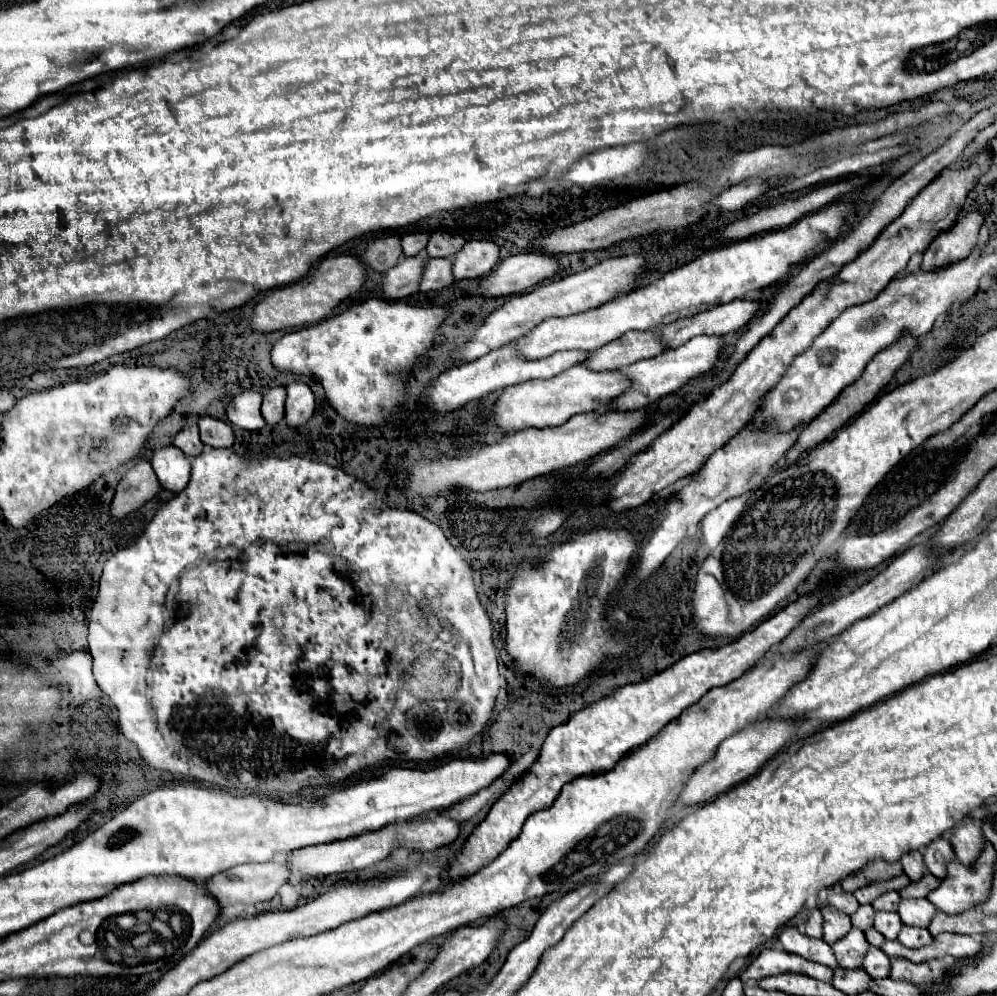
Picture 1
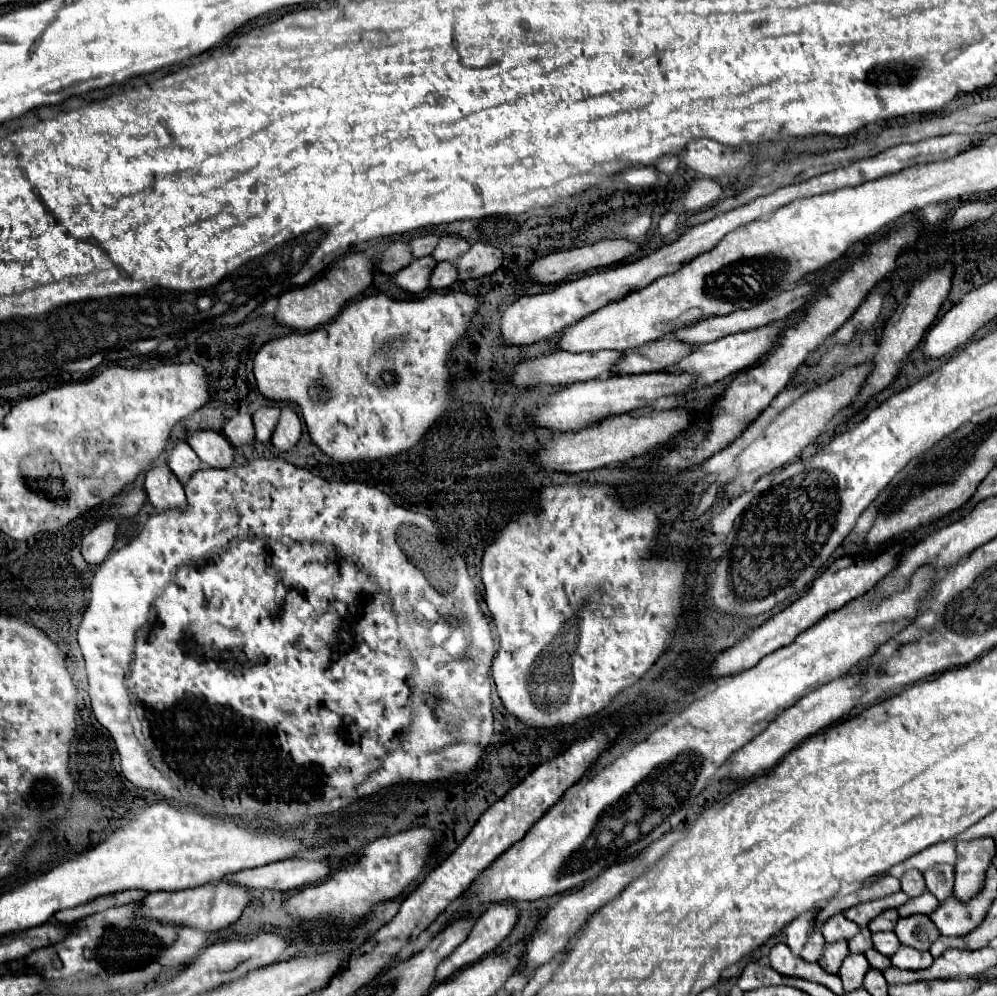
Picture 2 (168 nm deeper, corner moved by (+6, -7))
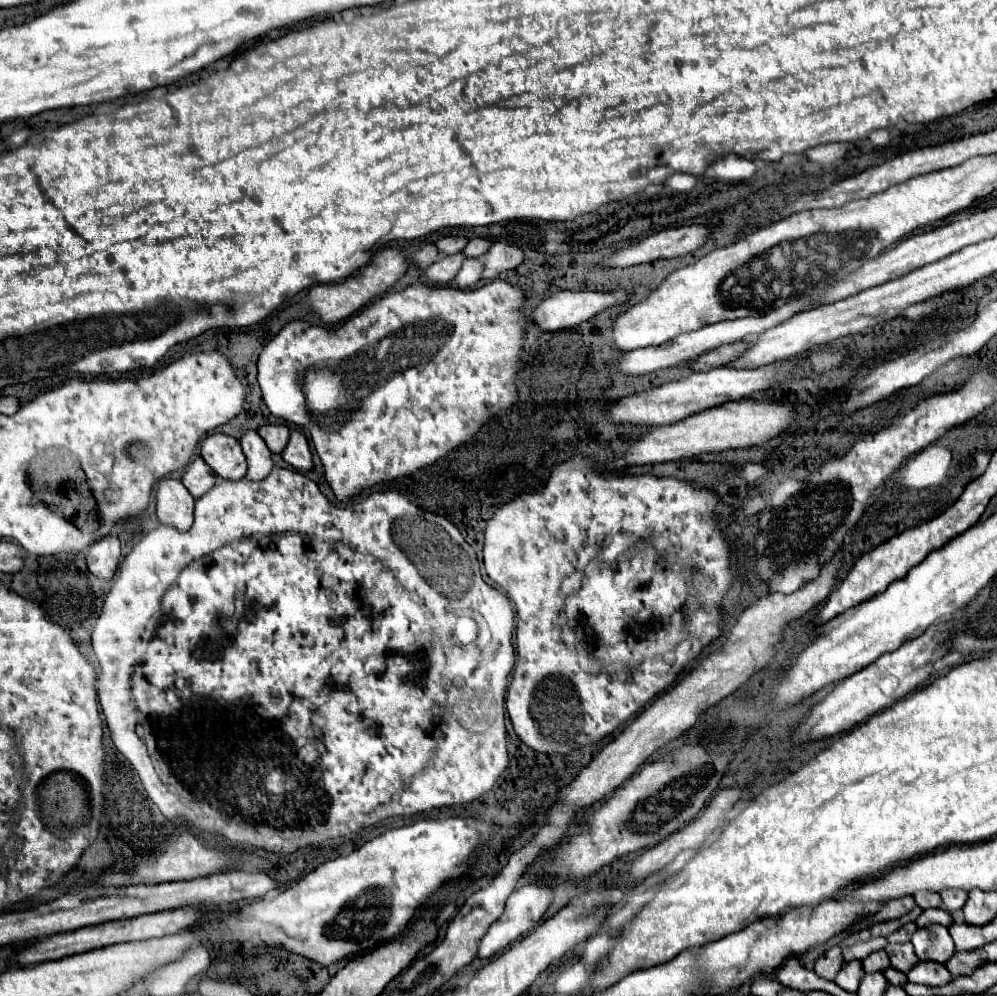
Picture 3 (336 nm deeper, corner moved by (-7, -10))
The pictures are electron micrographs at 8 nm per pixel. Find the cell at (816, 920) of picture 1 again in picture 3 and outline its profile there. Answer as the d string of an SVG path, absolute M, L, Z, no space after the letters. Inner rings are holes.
M835 946L831 950L827 950L821 958L817 958L815 962L815 974L825 978L825 980L835 980L837 976L837 970L841 970L843 966L843 954L841 954L841 948Z

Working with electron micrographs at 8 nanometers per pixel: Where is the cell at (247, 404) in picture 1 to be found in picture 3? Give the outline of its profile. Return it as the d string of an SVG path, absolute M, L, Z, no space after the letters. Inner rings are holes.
M253 430L247 432L241 438L241 448L243 448L243 454L247 456L247 464L249 464L247 478L255 480L255 482L261 478L267 478L269 472L273 470L273 460L271 460L271 452L269 452L267 444L261 440L261 436Z

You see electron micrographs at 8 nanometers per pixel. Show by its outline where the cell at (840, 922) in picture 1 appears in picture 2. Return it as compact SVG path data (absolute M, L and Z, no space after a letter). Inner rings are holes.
M836 941L836 943L828 943L824 949L824 955L820 957L820 965L830 971L830 973L838 973L842 959L848 955L848 943L846 941Z

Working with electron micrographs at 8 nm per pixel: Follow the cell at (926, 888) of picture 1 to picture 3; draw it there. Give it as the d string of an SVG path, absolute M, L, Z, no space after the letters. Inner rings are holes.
M929 908L917 918L917 926L925 928L925 926L931 926L931 924L941 924L941 926L949 928L953 924L953 918L941 908Z

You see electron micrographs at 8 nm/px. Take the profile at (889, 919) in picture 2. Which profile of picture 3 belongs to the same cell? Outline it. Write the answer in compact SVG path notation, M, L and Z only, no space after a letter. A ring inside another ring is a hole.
M907 924L907 926L903 926L901 930L897 930L895 934L891 934L891 936L887 938L887 942L891 942L891 944L903 944L903 942L909 942L909 938L913 936L915 930L917 930L915 924Z

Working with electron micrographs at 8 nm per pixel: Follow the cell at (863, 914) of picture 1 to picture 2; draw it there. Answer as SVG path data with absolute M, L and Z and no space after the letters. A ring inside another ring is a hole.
M862 927L858 935L854 935L850 941L848 941L848 947L852 953L864 953L868 947L872 947L872 933L868 927Z

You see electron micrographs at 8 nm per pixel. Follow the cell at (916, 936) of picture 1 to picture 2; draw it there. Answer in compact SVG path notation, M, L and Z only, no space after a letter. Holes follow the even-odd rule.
M900 947L896 951L896 955L892 955L892 965L894 967L900 967L900 969L926 969L930 967L934 961L934 957L926 951L916 951L912 947Z

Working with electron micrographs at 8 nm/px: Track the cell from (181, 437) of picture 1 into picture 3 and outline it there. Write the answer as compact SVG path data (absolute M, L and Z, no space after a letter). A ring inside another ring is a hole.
M195 458L185 470L183 484L191 492L191 496L197 500L205 492L209 492L211 486L215 484L215 472L205 464L203 458Z

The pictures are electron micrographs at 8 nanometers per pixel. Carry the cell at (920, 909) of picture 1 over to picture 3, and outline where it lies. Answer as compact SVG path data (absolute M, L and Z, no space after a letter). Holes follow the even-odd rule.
M933 924L923 930L917 930L911 938L919 960L923 962L941 962L945 964L955 954L953 938L945 926Z

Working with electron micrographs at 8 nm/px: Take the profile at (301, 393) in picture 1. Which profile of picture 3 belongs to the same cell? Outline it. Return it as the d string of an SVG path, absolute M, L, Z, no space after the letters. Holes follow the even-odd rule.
M299 430L291 432L289 444L283 452L283 460L297 470L311 470L311 466L313 466L311 450L309 450L309 444L307 444L305 436Z

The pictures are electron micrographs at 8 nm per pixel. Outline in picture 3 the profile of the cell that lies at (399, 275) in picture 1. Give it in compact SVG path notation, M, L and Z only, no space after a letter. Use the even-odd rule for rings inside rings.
M457 252L457 254L451 254L451 256L443 256L441 260L437 260L433 266L429 266L425 270L427 278L431 284L449 284L457 272L461 270L461 264L467 256L463 252Z

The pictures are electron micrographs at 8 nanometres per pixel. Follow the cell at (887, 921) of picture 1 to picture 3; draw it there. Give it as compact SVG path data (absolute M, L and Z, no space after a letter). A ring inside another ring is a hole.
M907 942L907 944L889 944L885 948L885 952L889 954L891 966L895 970L901 970L901 972L909 972L919 962L919 958L917 958L911 942Z

